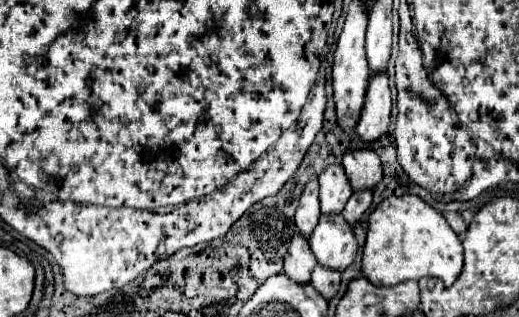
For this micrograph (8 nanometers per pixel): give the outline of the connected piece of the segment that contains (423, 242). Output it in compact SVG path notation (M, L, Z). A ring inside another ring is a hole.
M418 195L384 199L368 219L366 245L362 255L362 275L374 285L392 287L422 277L438 277L452 285L462 273L464 253L458 235L450 229L444 215L422 201Z

